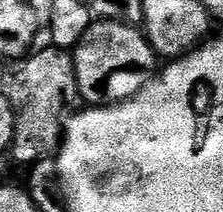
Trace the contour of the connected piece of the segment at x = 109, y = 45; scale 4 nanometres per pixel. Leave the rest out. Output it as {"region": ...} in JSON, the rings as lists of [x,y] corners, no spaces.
{"region":[[[93,20],[90,31],[82,35],[82,39],[74,50],[76,62],[76,92],[79,100],[88,107],[102,105],[119,105],[122,101],[128,101],[135,93],[141,93],[150,80],[150,75],[158,69],[158,58],[152,50],[152,45],[147,37],[137,26],[127,25],[121,21]]]}

